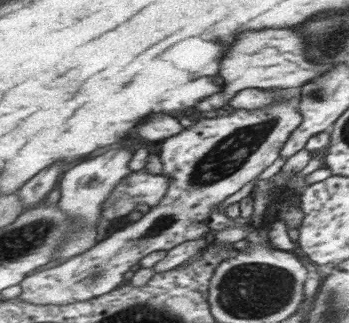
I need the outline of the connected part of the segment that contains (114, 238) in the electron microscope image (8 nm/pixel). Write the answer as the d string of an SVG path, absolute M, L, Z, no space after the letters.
M290 101L276 102L264 109L251 109L250 113L246 109L234 109L230 115L224 115L224 117L202 119L194 123L190 129L184 129L182 133L166 139L159 158L162 159L165 175L170 176L172 181L164 201L156 205L156 209L146 213L146 217L142 219L138 219L138 216L134 217L125 226L116 229L88 251L53 268L26 277L20 284L22 292L19 298L28 303L50 306L88 301L113 292L124 285L128 281L130 269L138 265L146 255L154 251L170 251L178 247L180 243L204 238L206 233L211 231L207 222L214 208L222 201L226 201L230 195L234 195L236 191L240 191L246 183L254 181L260 173L264 173L281 156L281 151L289 143L290 136L301 127L304 120L301 110Z

